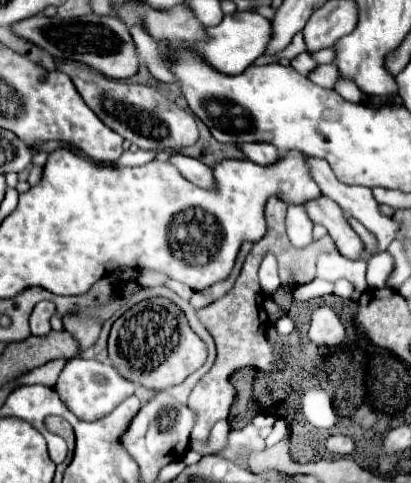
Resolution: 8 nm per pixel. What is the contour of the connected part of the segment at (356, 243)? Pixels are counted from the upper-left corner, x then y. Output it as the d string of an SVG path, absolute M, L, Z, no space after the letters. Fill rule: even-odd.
M321 195L321 197L305 203L305 207L307 207L309 217L313 217L315 223L321 223L327 229L327 233L335 241L337 251L343 257L347 257L351 261L357 261L357 259L363 257L365 245L359 239L359 235L351 229L351 225L347 223L341 207L335 201Z

